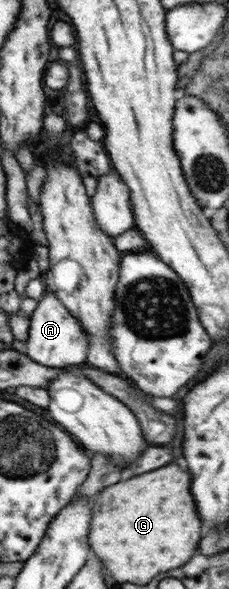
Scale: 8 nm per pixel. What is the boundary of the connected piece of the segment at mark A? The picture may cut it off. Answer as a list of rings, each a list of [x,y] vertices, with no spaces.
[[[47,290],[42,295],[42,299],[38,301],[37,307],[30,316],[29,324],[24,353],[31,360],[51,368],[65,368],[88,360],[87,348],[91,348],[89,335],[80,320],[69,312],[68,307],[55,293]]]

